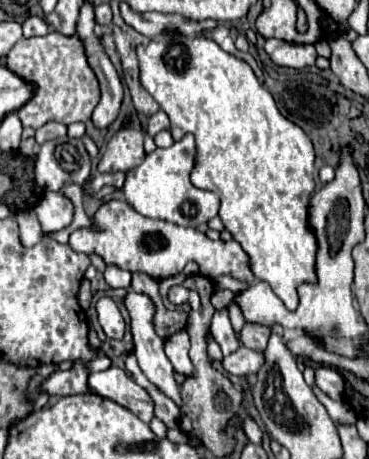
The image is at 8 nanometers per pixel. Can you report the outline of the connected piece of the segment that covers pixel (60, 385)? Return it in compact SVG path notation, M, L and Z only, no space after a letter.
M77 360L73 362L71 370L57 370L45 384L43 390L47 390L51 396L69 396L69 394L83 394L89 390L87 378L89 378L87 362Z

